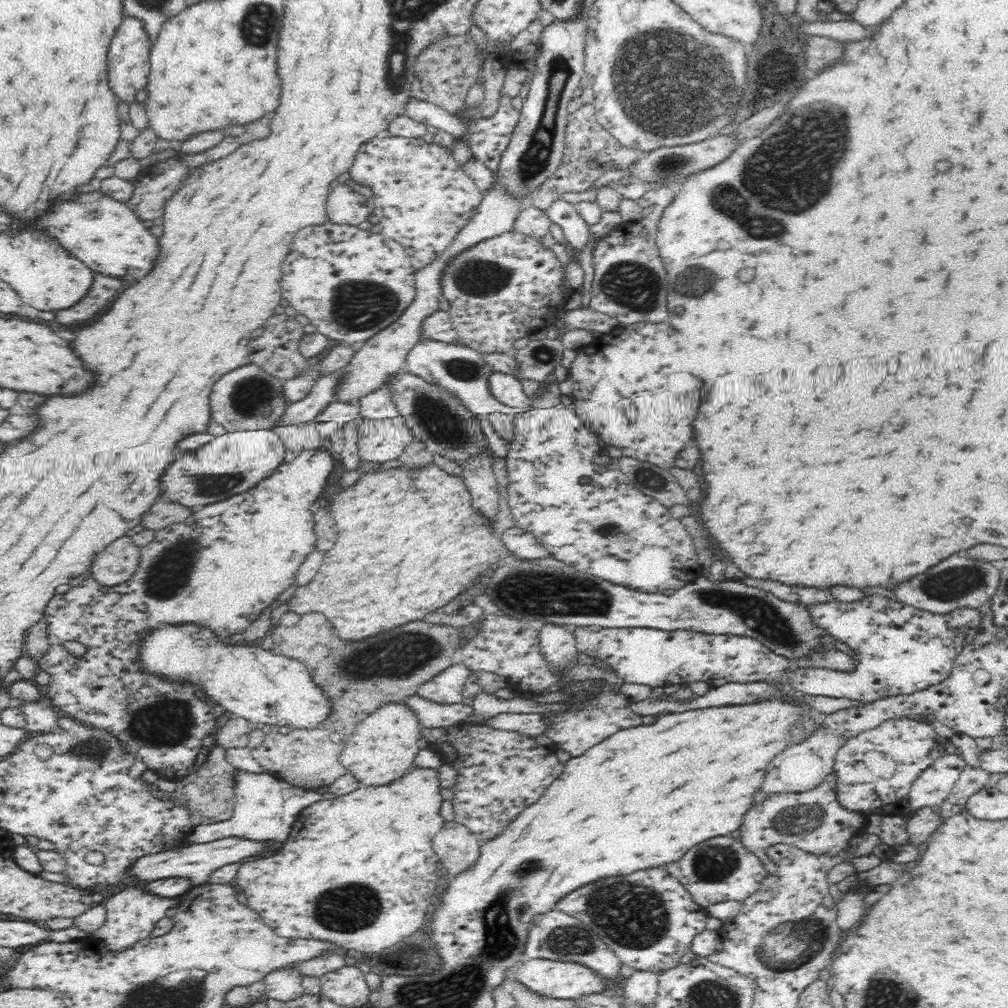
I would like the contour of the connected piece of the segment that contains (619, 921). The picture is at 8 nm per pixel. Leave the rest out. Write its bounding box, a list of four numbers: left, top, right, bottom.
[556,868,709,973]

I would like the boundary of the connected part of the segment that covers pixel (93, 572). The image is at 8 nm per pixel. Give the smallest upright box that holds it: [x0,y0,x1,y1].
[88,536,140,586]

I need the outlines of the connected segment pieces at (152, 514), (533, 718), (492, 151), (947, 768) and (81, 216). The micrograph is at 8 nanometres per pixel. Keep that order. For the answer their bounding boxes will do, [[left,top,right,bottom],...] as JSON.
[[140,500,194,531],[479,713,546,736],[456,95,520,172],[904,754,966,815],[40,188,160,280]]

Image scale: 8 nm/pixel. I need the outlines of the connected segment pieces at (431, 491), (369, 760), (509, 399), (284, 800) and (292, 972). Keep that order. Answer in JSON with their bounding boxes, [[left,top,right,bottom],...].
[[279,466,506,642],[340,701,422,786],[488,371,530,412],[187,770,334,844],[262,967,305,1001]]

